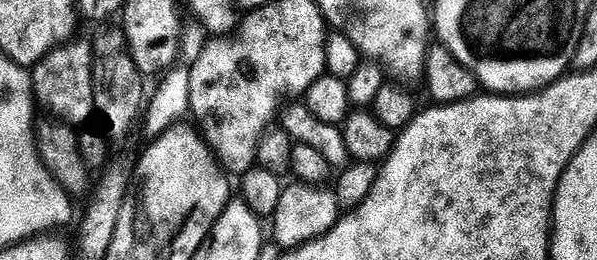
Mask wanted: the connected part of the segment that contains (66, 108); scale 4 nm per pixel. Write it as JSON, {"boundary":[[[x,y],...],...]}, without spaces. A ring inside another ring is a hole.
{"boundary":[[[70,41],[53,48],[48,55],[32,68],[33,94],[36,102],[54,111],[58,120],[70,125],[85,123],[95,115],[95,93],[93,92],[93,67],[95,47],[92,42]]]}

